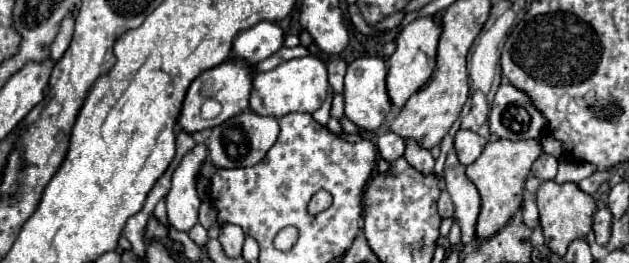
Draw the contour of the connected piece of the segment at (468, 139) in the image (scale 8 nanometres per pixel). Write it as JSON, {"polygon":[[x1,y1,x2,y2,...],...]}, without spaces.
{"polygon":[[460,129,456,133,456,139,454,139,454,149,456,149,456,155,458,155,458,161,462,165,470,165,478,159,478,155,482,153,482,145,480,145,480,137,474,133,474,131,464,131]]}

